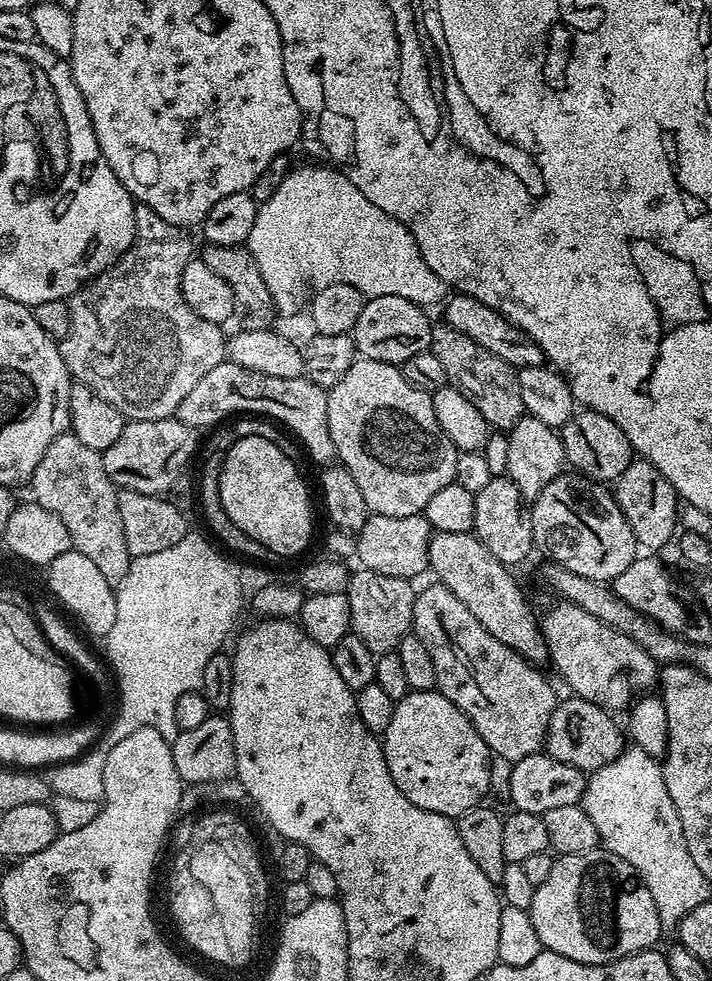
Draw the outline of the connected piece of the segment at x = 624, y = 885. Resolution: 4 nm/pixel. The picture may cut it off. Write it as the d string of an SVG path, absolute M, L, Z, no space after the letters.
M603 847L586 854L560 856L553 863L546 882L536 886L530 915L534 930L538 930L541 945L547 951L583 964L611 964L613 960L651 949L655 945L652 943L662 933L658 906L654 906L654 898L640 880L634 866Z

